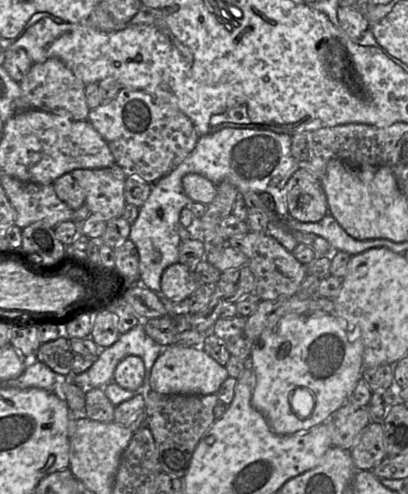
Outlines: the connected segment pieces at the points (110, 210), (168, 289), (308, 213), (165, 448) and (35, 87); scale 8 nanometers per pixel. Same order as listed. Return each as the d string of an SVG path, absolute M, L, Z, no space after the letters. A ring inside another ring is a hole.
M116 164L100 169L76 169L70 172L84 191L90 213L100 214L107 222L122 217L126 201L126 175Z
M175 263L163 272L161 294L169 300L184 300L196 290L199 282L195 274L185 265Z
M302 168L287 182L287 206L289 215L303 223L318 222L329 213L321 181Z
M154 391L145 394L145 411L158 451L161 471L183 478L199 441L215 421L214 407L219 401L217 394L209 395L163 395Z
M58 58L33 63L27 75L19 82L19 86L23 97L33 109L66 116L71 120L88 118L90 109L86 102L86 85Z

